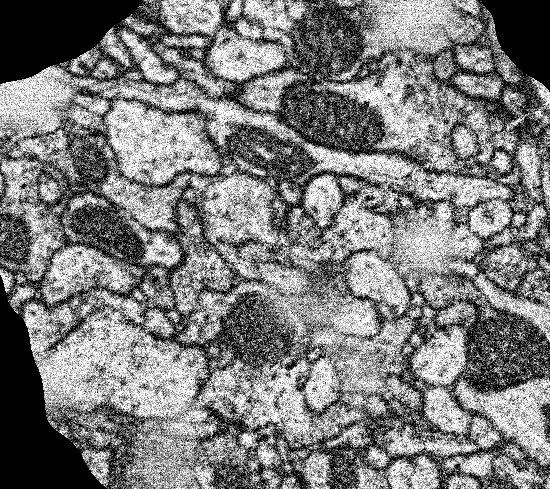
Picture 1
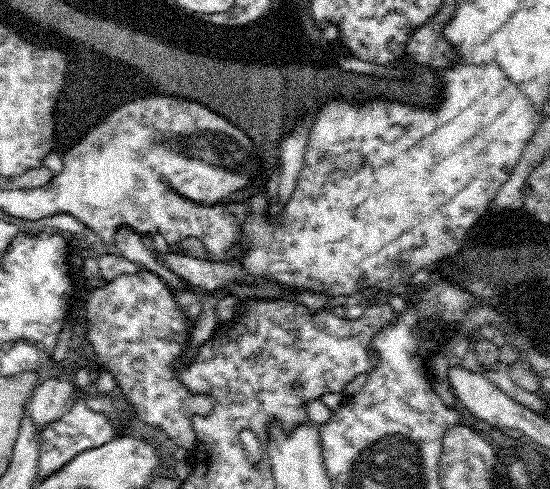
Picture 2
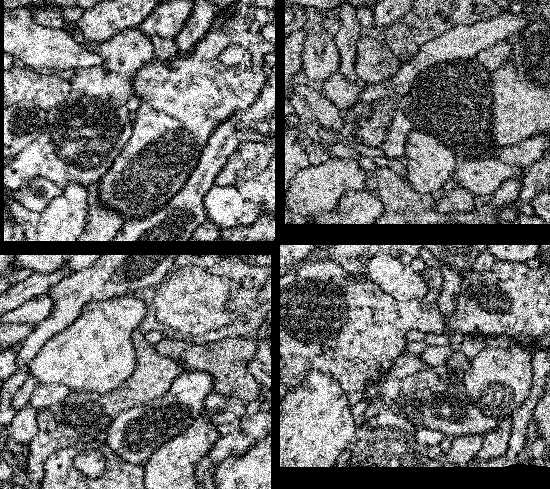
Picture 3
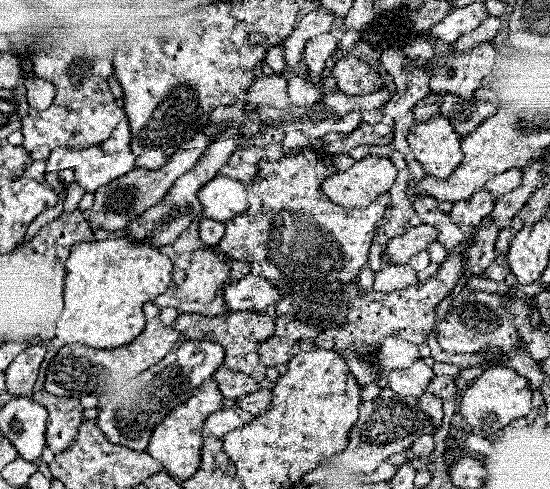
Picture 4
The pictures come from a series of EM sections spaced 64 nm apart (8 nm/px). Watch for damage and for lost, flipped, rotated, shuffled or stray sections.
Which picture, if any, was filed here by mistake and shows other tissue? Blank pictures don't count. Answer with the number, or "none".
2

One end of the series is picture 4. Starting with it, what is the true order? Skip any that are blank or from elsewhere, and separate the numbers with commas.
4, 1, 3

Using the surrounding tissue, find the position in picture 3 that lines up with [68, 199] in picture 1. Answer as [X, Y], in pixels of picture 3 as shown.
[104, 450]

